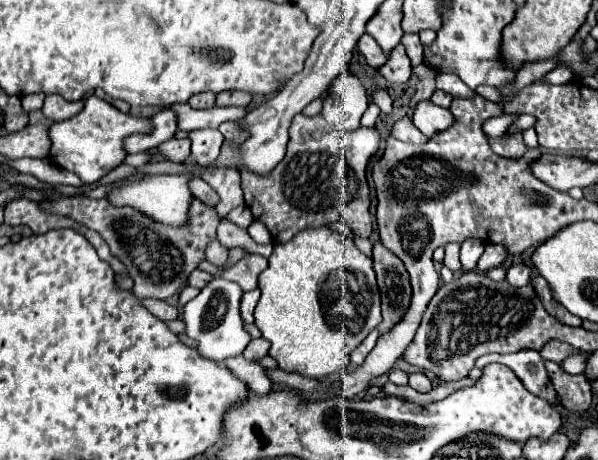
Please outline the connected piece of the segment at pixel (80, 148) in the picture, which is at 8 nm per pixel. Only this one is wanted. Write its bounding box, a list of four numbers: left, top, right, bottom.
[48,94,150,184]

